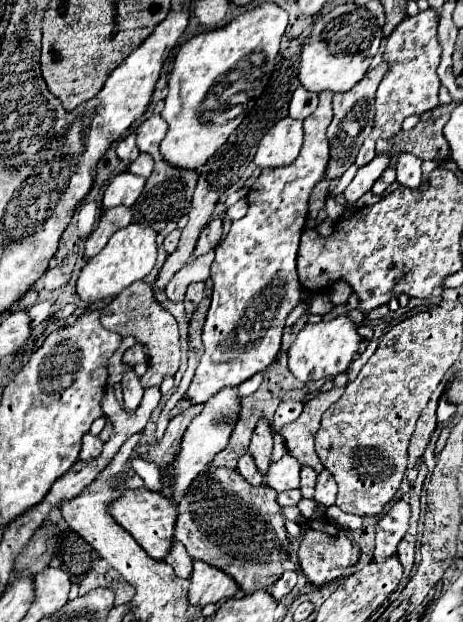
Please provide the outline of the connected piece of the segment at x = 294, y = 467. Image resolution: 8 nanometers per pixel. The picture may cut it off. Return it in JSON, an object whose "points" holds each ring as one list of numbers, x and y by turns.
{"points":[[290,454,272,462,266,472,266,484,276,492,300,486,300,464]]}

